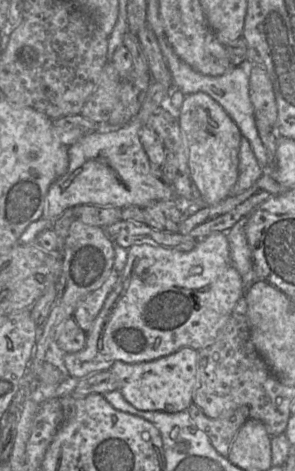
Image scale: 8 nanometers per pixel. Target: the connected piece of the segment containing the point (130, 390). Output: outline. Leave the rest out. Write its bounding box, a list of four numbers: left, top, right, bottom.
[109,347,198,413]

